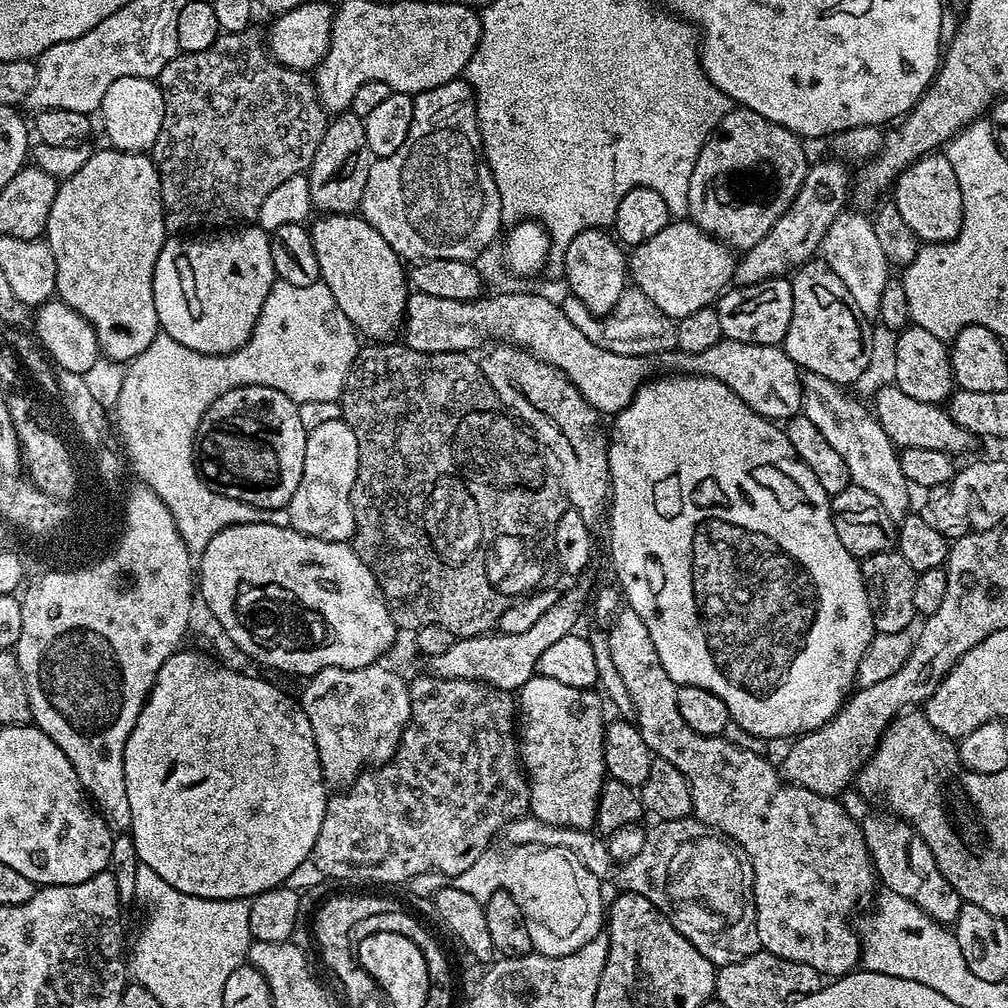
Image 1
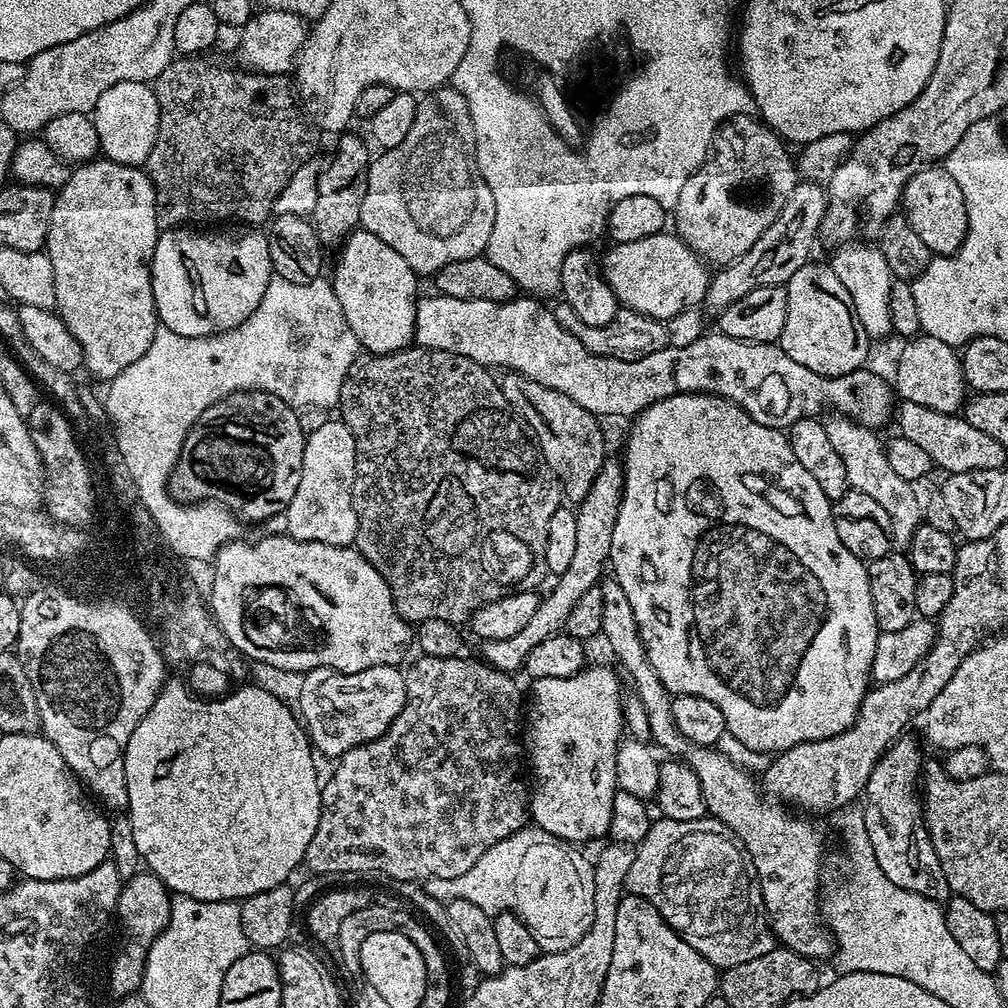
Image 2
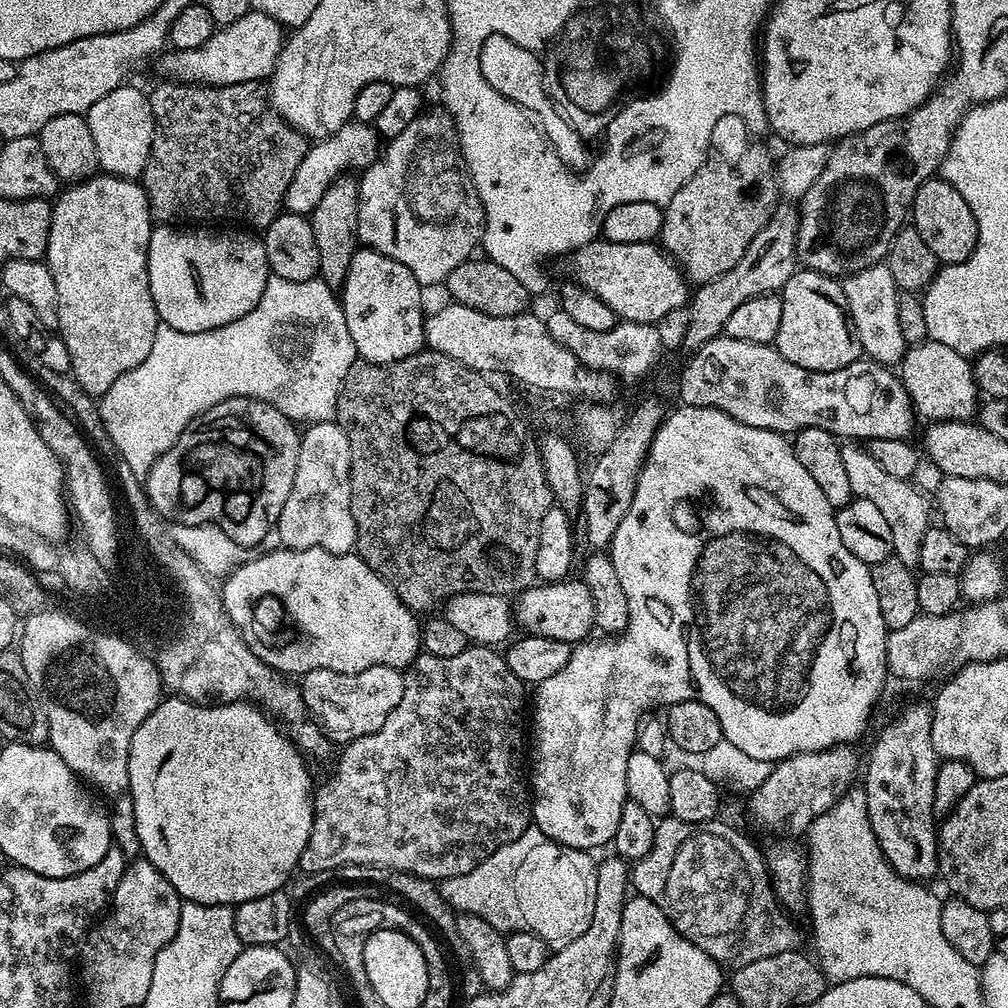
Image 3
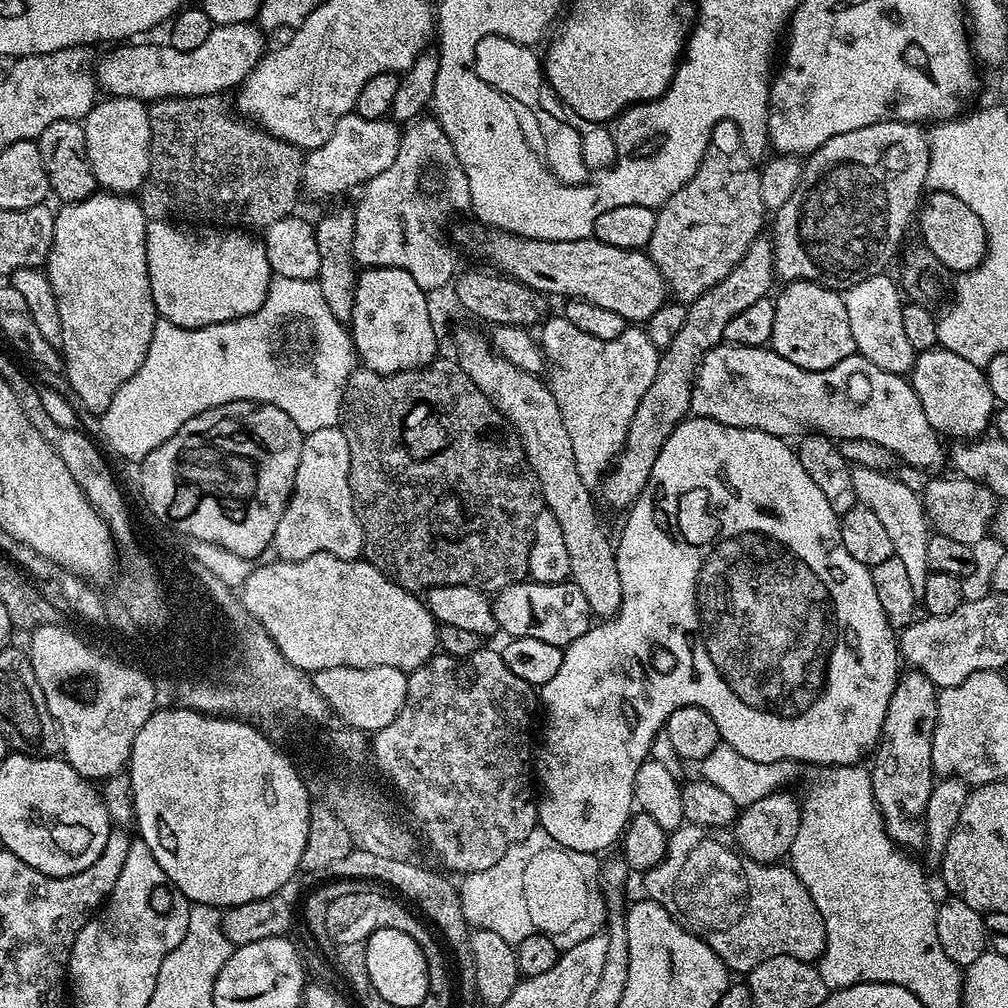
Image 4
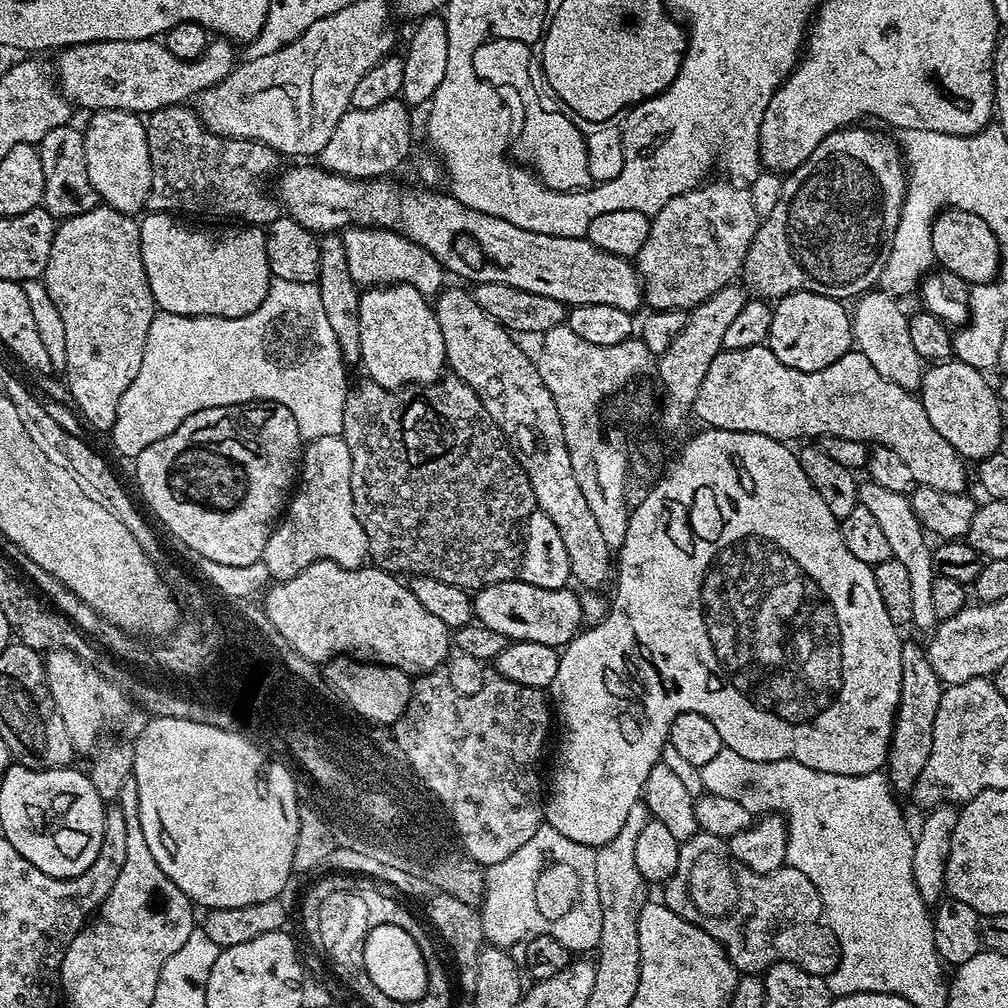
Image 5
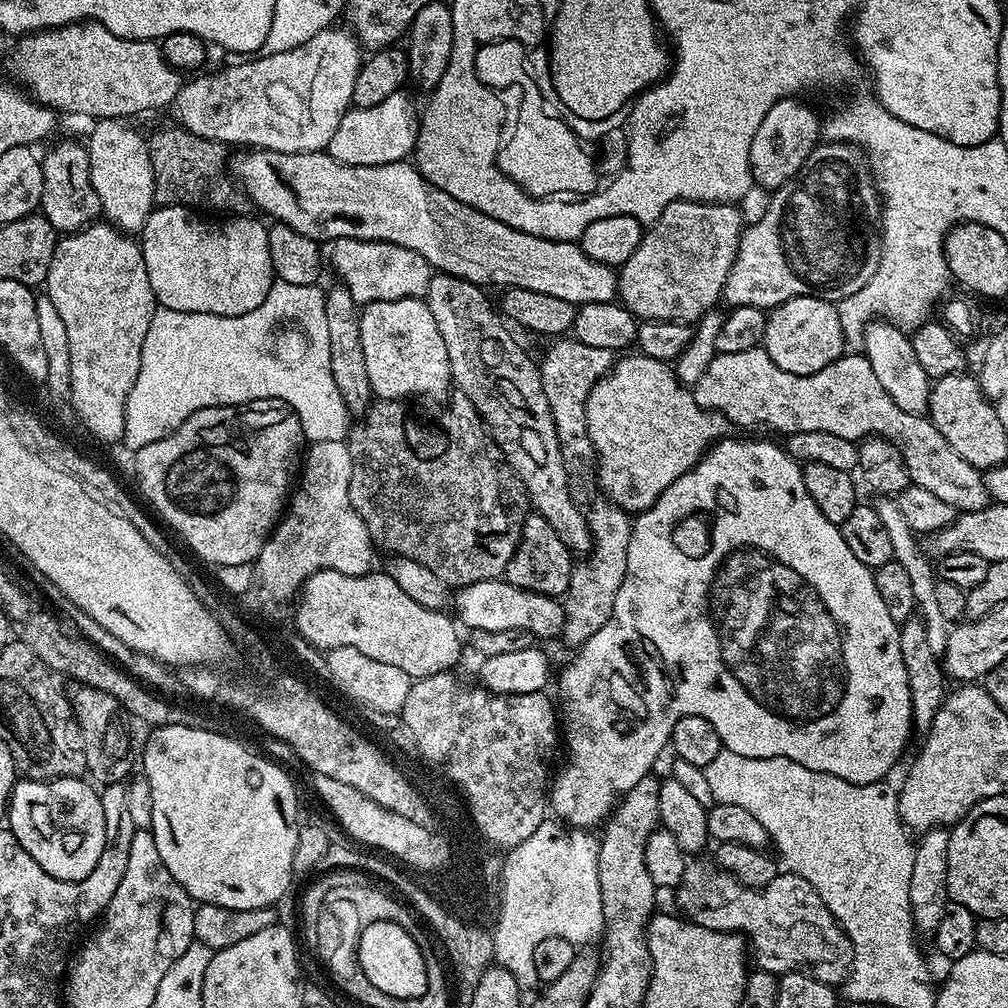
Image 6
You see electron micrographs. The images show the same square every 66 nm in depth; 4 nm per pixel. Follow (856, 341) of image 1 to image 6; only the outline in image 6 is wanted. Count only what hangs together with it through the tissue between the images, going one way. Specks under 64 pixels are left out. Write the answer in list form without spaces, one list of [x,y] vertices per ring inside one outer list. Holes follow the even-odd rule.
[[[799,296],[782,302],[767,313],[766,334],[762,345],[779,368],[805,376],[830,366],[845,355],[846,341],[836,304],[817,296]]]

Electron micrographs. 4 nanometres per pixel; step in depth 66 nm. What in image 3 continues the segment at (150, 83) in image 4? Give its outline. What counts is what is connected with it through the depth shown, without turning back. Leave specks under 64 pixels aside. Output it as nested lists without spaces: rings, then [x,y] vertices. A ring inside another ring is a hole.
[[[249,10],[234,22],[223,25],[222,30],[216,31],[202,46],[194,50],[168,50],[155,61],[156,68],[163,79],[178,84],[209,84],[210,86],[234,86],[235,84],[250,84],[264,82],[271,77],[274,66],[278,62],[280,52],[284,49],[286,39],[285,29],[270,14],[262,14]]]

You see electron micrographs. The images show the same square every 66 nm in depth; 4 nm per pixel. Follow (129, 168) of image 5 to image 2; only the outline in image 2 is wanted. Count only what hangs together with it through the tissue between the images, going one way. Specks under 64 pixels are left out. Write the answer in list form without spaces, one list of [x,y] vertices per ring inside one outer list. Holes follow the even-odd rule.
[[[118,82],[102,93],[102,98],[90,113],[94,130],[98,130],[100,152],[119,164],[147,165],[150,150],[154,150],[154,138],[158,134],[160,107],[153,85],[142,82]]]

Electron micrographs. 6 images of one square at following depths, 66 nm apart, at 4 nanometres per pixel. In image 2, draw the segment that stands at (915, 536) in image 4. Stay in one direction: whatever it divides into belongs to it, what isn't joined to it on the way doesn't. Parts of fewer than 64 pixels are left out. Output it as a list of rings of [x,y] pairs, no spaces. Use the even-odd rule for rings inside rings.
[[[834,414],[832,416],[833,417],[831,419],[828,418],[825,421],[826,434],[829,435],[830,443],[833,445],[834,450],[837,451],[837,453],[839,455],[841,455],[842,462],[845,463],[846,472],[847,472],[847,480],[848,480],[849,487],[853,491],[858,491],[860,493],[864,493],[864,494],[869,495],[870,498],[874,499],[874,502],[876,502],[878,505],[880,505],[882,510],[886,511],[886,514],[889,515],[889,519],[890,519],[891,538],[892,538],[893,545],[897,549],[900,549],[900,550],[907,549],[909,542],[911,542],[913,540],[914,531],[917,530],[917,526],[919,526],[919,524],[922,523],[923,518],[924,518],[924,516],[922,516],[922,506],[920,504],[920,500],[919,500],[915,490],[913,489],[913,488],[915,488],[913,486],[913,483],[909,480],[906,480],[904,478],[899,477],[899,475],[897,473],[895,473],[895,471],[893,469],[891,469],[890,462],[888,462],[887,459],[886,459],[886,454],[885,454],[885,450],[884,450],[883,441],[879,440],[879,438],[877,437],[879,435],[873,429],[866,428],[866,427],[862,426],[861,424],[855,423],[853,420],[849,419],[846,416],[841,416],[839,414]]]

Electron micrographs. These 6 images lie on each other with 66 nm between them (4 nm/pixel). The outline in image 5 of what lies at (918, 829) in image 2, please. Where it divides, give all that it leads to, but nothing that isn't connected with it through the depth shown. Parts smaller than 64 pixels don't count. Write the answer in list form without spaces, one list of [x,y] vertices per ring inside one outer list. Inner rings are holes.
[[[910,642],[902,643],[902,682],[886,765],[888,782],[897,793],[911,793],[926,767],[930,746],[934,746],[934,718],[938,718],[938,702],[942,702],[944,689],[938,674],[934,674],[934,666],[930,666],[927,651],[921,645],[919,648]]]

